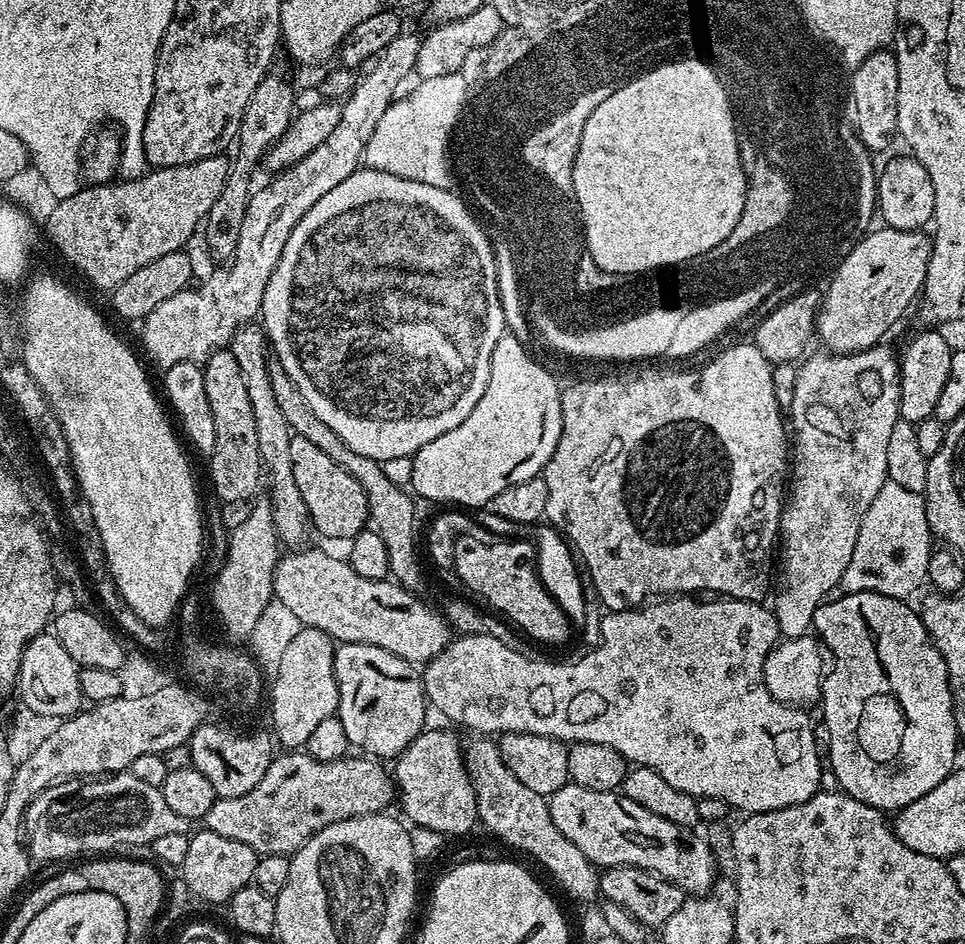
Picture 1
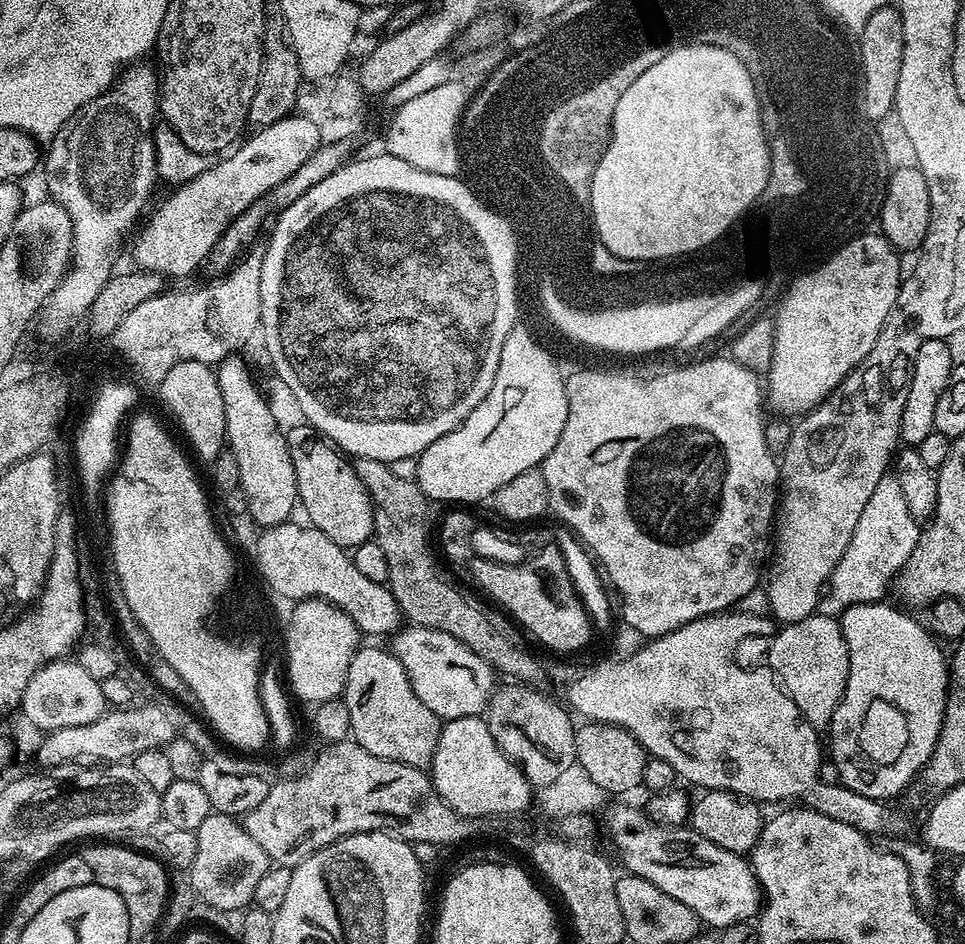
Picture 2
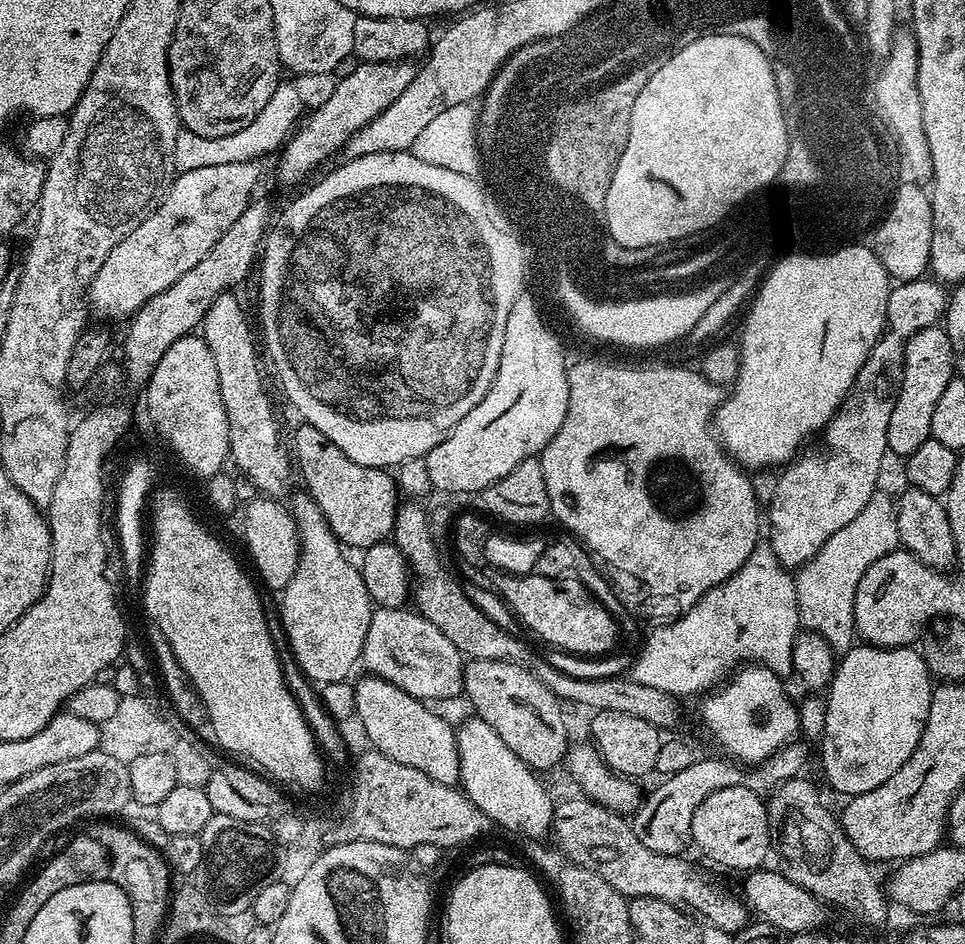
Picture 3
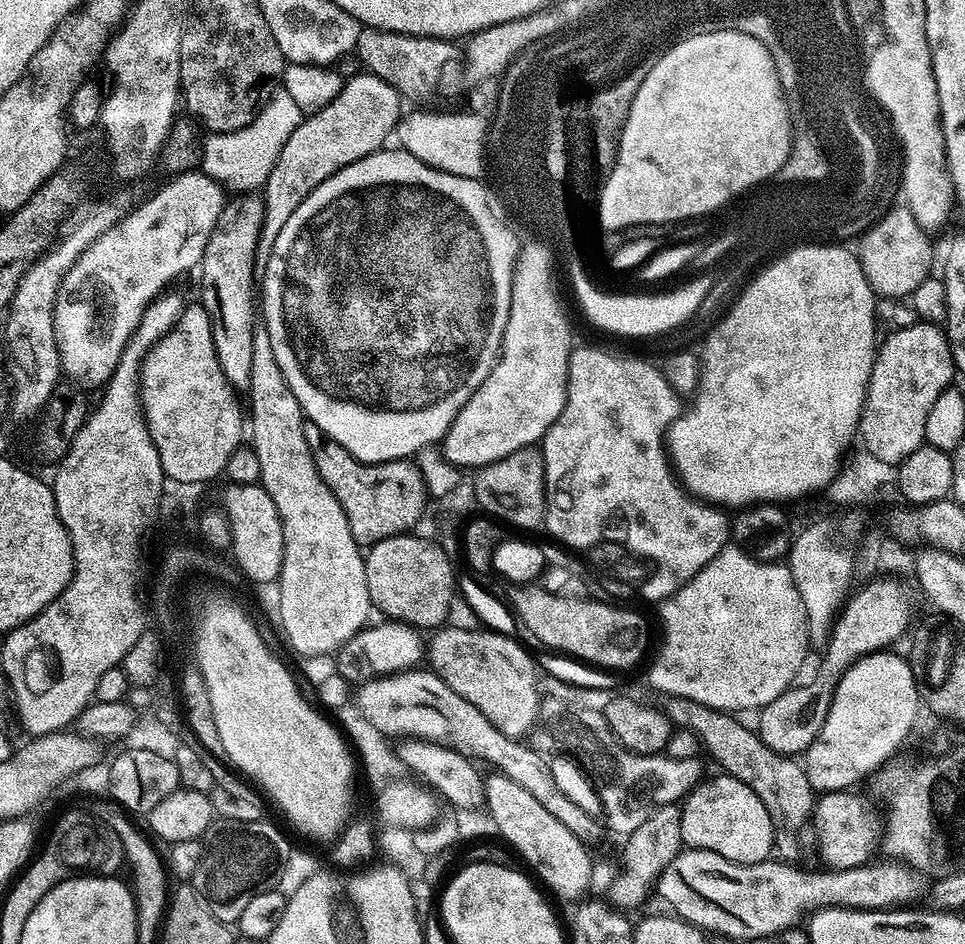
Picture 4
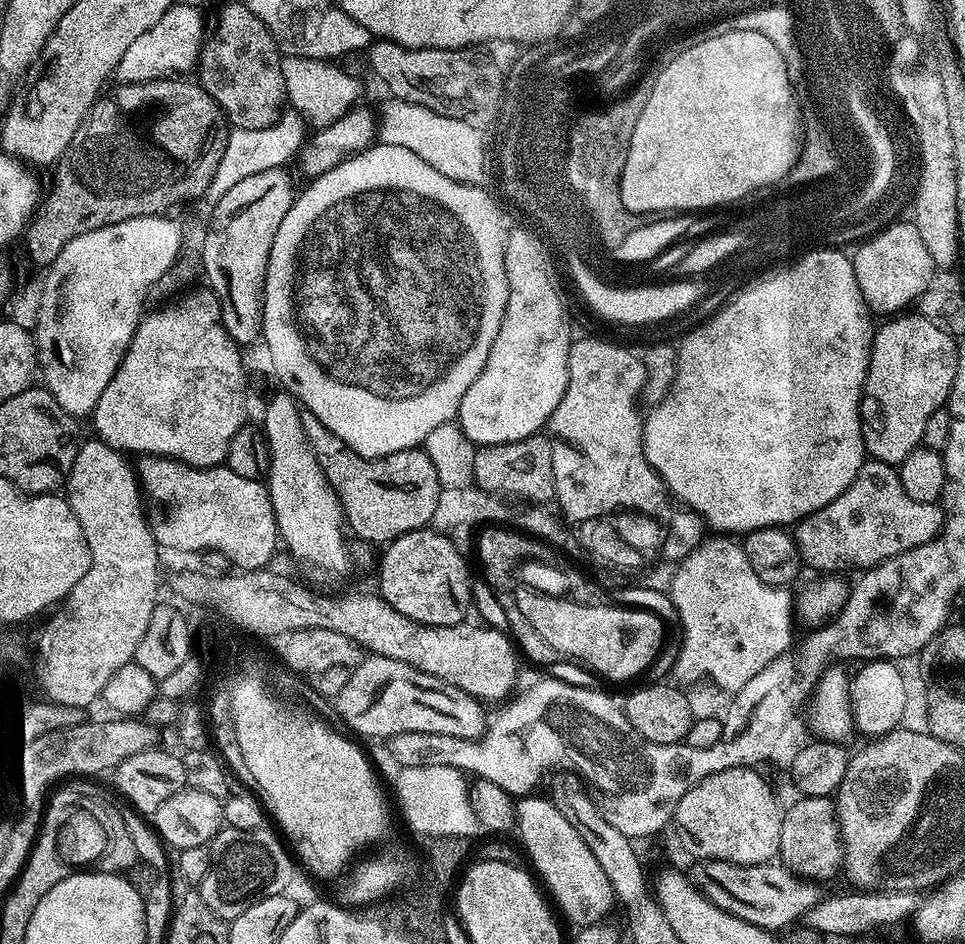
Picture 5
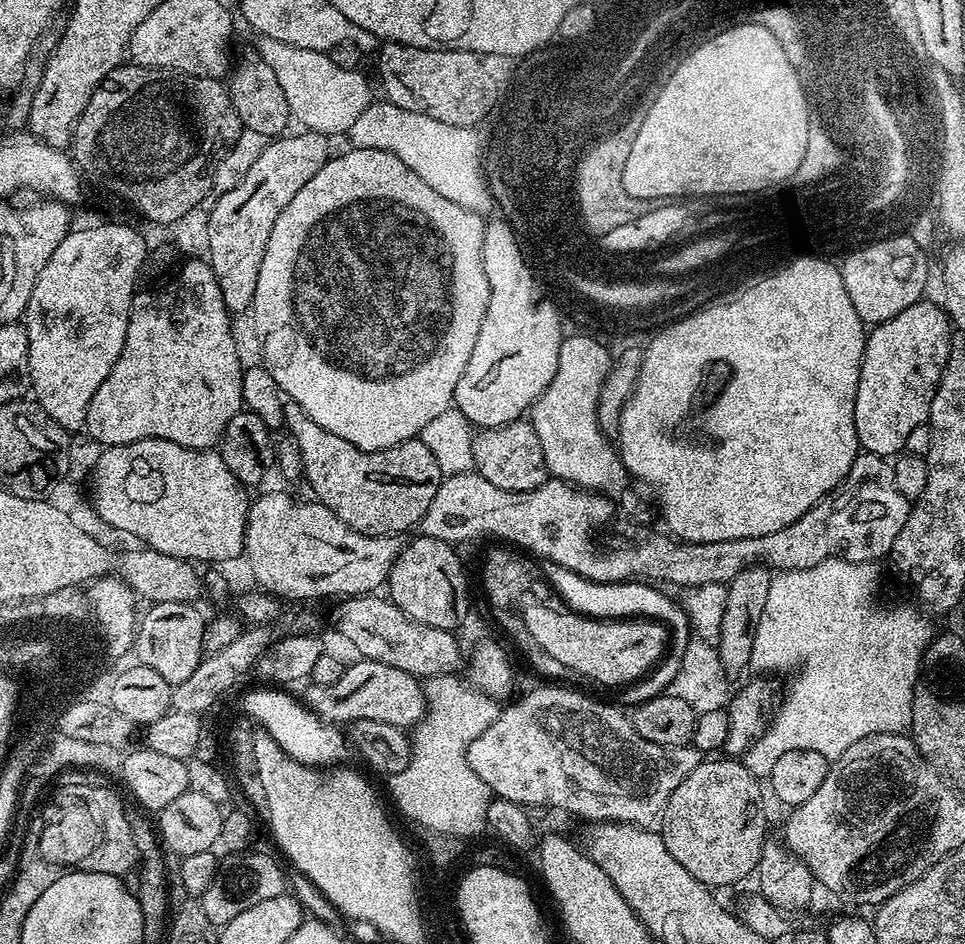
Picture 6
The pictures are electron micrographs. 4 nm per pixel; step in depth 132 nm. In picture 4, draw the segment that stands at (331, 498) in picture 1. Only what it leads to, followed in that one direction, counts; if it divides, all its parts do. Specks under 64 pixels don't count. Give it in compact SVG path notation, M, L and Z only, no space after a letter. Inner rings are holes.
M305 423L304 433L306 442L312 451L314 466L318 466L318 474L322 478L322 482L326 482L326 486L330 486L334 498L338 498L338 502L346 514L346 522L350 522L350 534L354 534L357 544L371 546L391 536L411 533L415 529L419 516L423 514L425 505L430 500L428 487L425 486L424 479L416 469L415 463L402 459L387 460L381 464L368 464L364 460L354 458L354 454L350 454L338 442L329 438L317 424Z

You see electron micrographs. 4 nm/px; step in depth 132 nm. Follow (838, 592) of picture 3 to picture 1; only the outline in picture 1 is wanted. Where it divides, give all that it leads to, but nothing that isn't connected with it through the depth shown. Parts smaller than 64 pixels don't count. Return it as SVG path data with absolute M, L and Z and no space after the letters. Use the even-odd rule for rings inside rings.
M887 479L878 490L866 518L862 518L862 530L858 530L858 542L854 542L854 554L850 554L850 563L846 565L846 574L842 574L839 587L845 593L877 592L883 596L893 596L895 600L904 600L921 583L928 578L928 563L934 551L934 537L926 522L926 506L921 493L906 490L898 482Z

